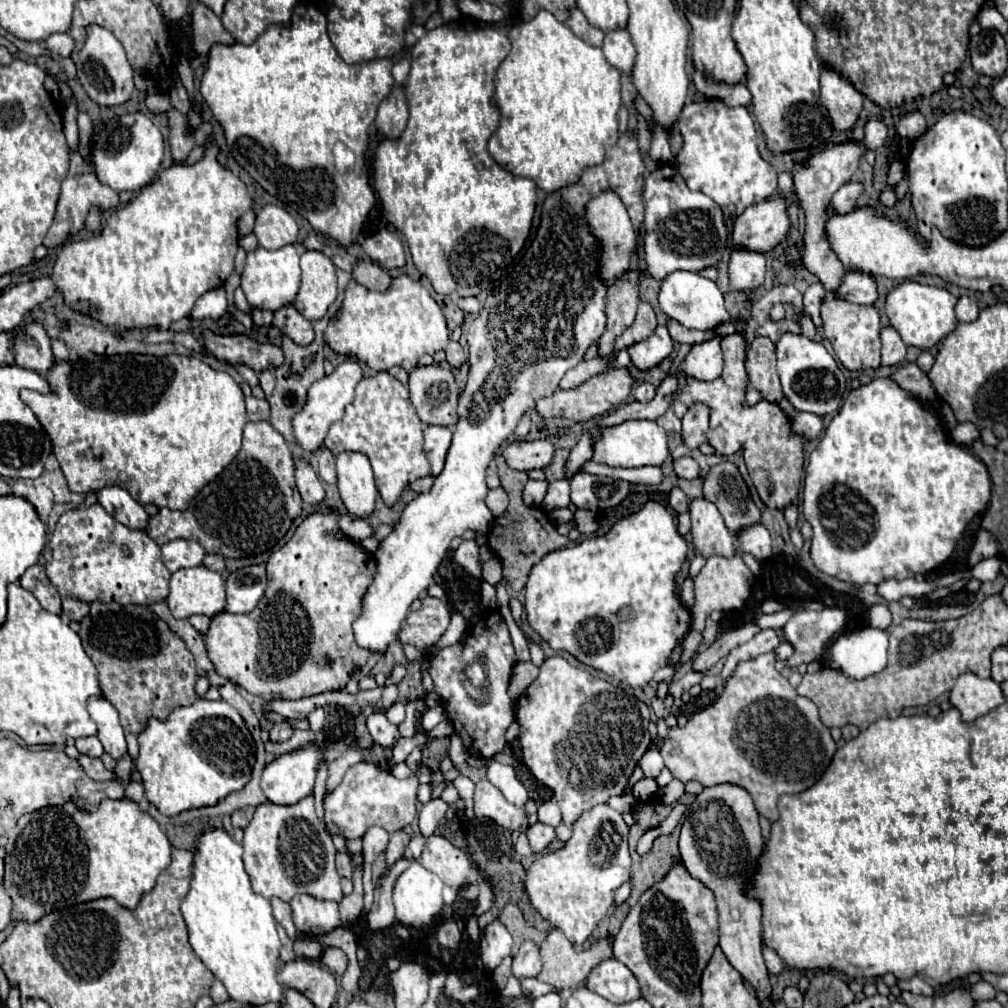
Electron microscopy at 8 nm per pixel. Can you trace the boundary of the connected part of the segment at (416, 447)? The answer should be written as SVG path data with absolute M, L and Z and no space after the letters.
M379 372L375 376L363 378L355 388L355 400L345 408L345 414L339 422L335 422L325 438L325 446L331 450L333 456L339 456L341 452L361 452L369 458L371 468L375 472L375 484L379 490L381 500L391 508L403 494L403 490L409 488L411 482L429 476L429 462L423 450L423 422L415 414L415 408L409 400L409 390L393 378L389 372Z

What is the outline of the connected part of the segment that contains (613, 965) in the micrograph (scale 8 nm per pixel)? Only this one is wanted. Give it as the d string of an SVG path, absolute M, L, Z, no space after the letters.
M615 958L603 960L591 970L587 978L587 988L615 1004L629 1002L641 996L641 990L633 972Z

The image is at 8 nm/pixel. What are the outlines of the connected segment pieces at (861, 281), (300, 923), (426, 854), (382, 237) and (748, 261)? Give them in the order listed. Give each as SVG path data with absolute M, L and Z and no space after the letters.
M845 272L839 296L855 304L875 304L879 292L877 282L871 276L861 276L859 272Z
M295 896L291 902L293 924L299 932L324 935L341 926L339 904L327 904L313 900L311 896Z
M429 836L419 862L435 872L447 886L461 888L471 880L471 860L443 836Z
M379 230L363 242L367 256L385 270L397 270L405 266L405 248L397 232Z
M735 248L729 260L729 284L733 292L751 292L763 284L765 256Z

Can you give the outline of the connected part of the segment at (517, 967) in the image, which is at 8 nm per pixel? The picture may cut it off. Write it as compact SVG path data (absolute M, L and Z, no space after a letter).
M527 940L521 944L519 952L513 956L513 976L537 976L543 968L541 962L541 946L533 940Z

